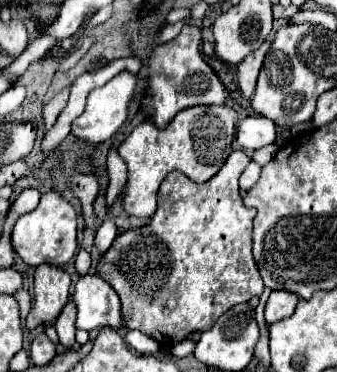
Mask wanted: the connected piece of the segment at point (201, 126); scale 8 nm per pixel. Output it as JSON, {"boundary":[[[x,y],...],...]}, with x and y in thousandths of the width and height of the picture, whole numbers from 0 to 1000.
{"boundary":[[[579,285],[540,296],[507,323],[507,333],[484,349],[454,339],[448,328],[418,328],[383,366],[377,376],[353,392],[353,414],[371,430],[383,468],[377,468],[377,522],[365,538],[365,554],[377,575],[407,581],[407,586],[448,586],[454,570],[466,565],[466,511],[472,495],[490,484],[490,473],[513,457],[543,462],[579,489],[614,489],[650,452],[668,441],[674,419],[685,414],[691,371],[697,371],[697,339],[703,339],[703,301],[680,285]]]}

